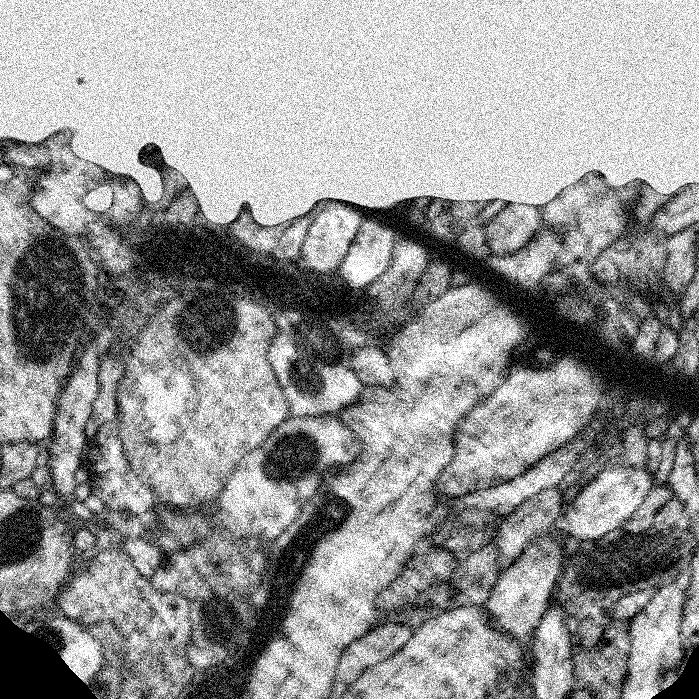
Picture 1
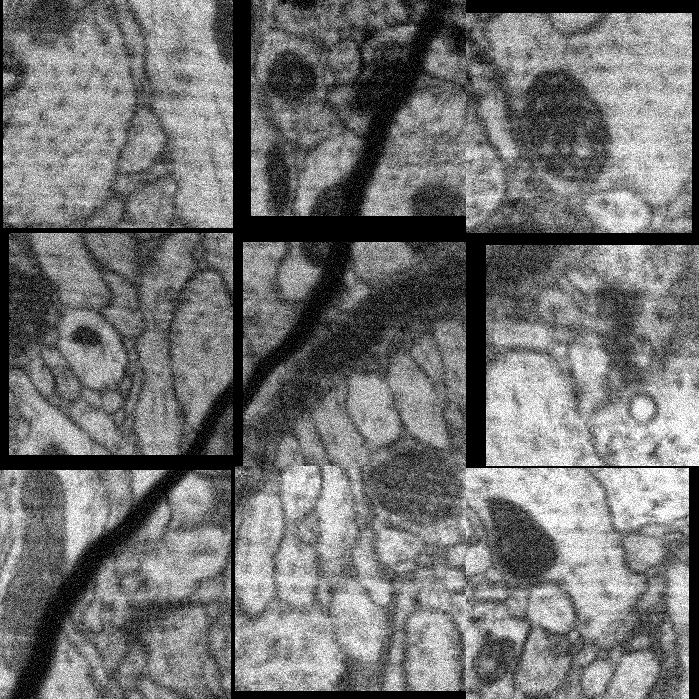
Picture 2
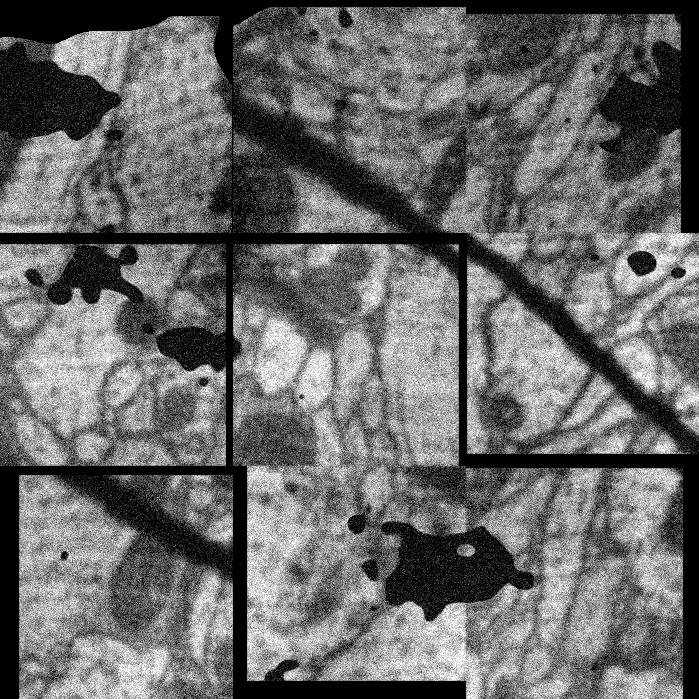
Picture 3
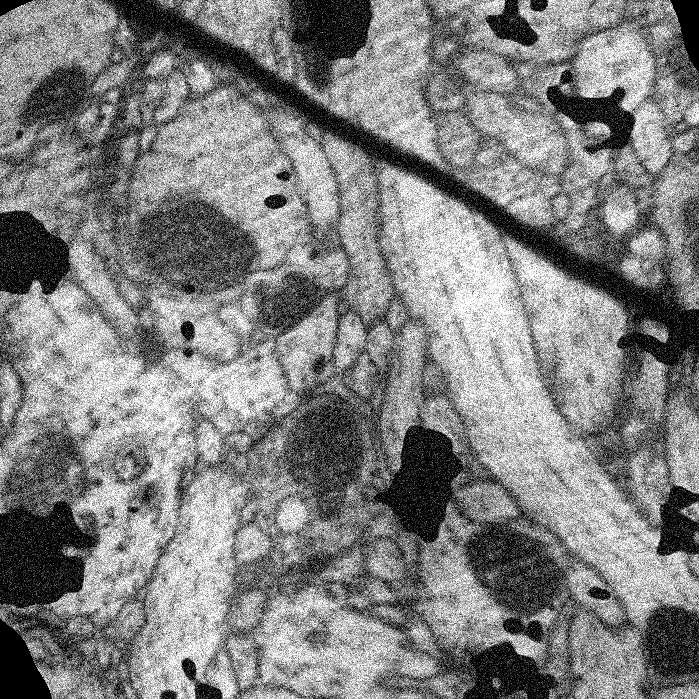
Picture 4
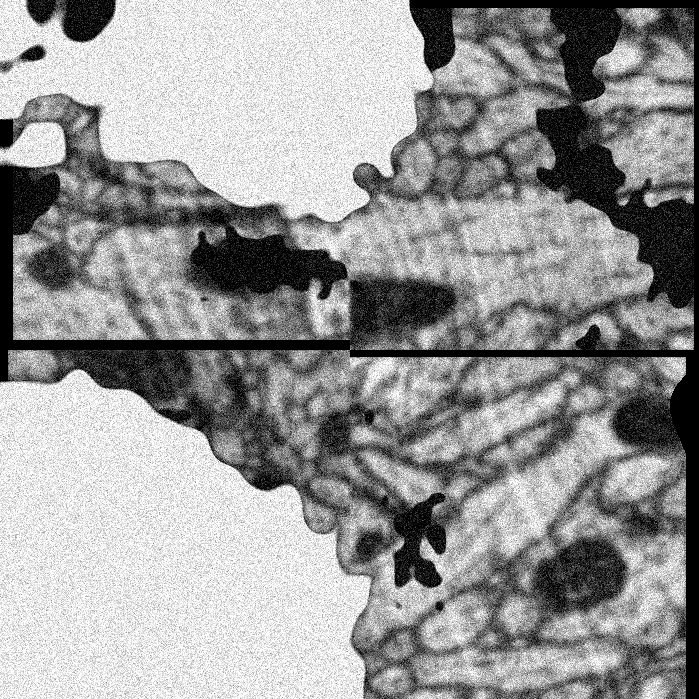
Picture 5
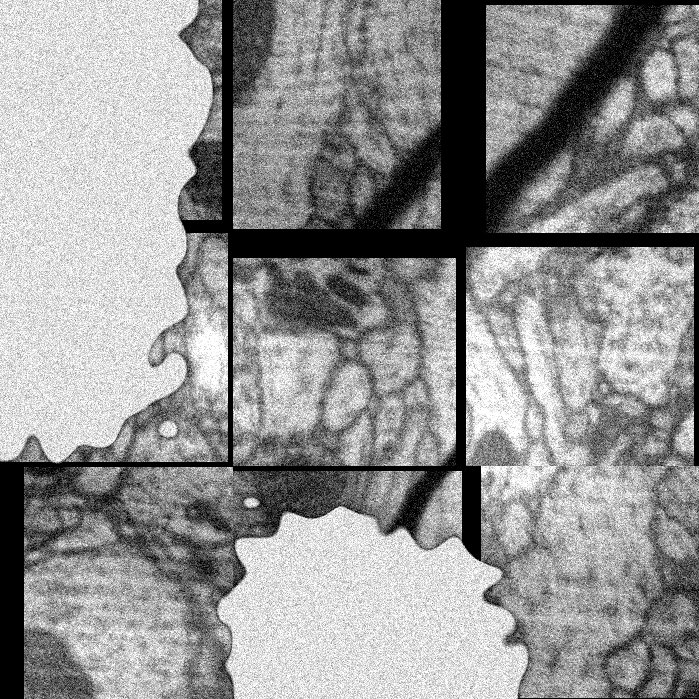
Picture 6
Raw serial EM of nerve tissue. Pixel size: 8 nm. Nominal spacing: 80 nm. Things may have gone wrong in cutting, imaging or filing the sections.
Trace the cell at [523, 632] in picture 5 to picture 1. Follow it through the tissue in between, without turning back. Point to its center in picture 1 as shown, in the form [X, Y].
[517, 224]

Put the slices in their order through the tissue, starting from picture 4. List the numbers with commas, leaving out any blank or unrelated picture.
4, 6, 5, 3, 1, 2

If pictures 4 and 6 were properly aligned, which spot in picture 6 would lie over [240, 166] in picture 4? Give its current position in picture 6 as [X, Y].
[116, 614]

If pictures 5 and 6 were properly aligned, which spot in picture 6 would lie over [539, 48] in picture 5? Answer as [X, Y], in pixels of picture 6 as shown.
[679, 35]

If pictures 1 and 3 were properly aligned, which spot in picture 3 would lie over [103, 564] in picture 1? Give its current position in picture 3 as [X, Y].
[306, 41]

